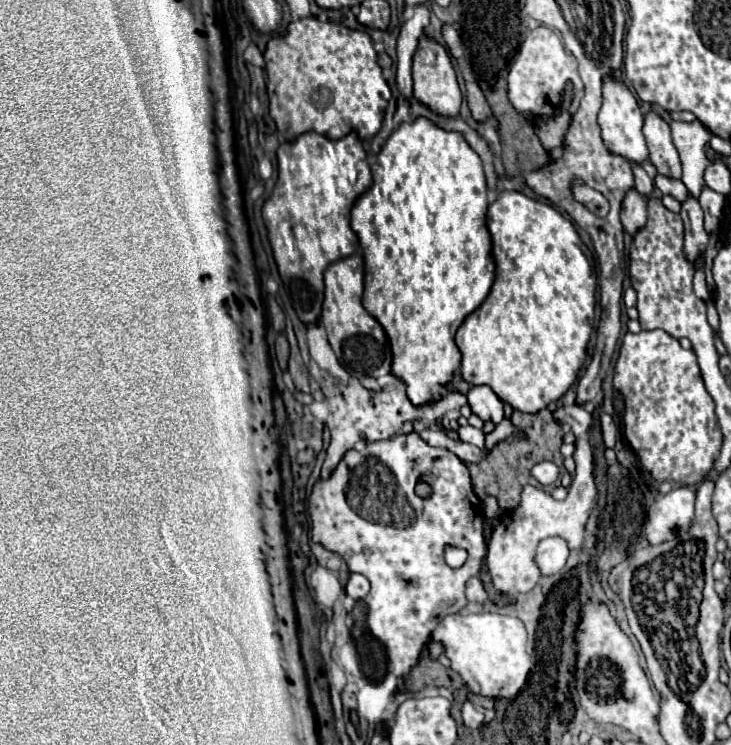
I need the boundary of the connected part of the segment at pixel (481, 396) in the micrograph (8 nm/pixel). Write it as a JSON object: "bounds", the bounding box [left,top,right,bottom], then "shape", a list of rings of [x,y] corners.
{"bounds":[466,385,504,425],"shape":[[[486,385],[470,387],[466,397],[472,413],[478,415],[482,421],[492,421],[494,425],[498,425],[504,419],[504,405],[490,387]]]}

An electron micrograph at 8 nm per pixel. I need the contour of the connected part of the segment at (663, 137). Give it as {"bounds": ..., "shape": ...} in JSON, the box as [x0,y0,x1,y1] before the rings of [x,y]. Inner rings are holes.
{"bounds":[642,111,682,179],"shape":[[[648,111],[644,115],[642,133],[644,133],[648,149],[650,149],[650,161],[656,165],[658,173],[662,173],[666,177],[680,179],[682,165],[680,165],[678,151],[672,143],[672,137],[670,137],[668,123],[656,111]]]}

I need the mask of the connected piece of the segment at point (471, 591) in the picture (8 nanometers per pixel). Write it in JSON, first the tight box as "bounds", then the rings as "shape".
{"bounds":[466,577,488,603],"shape":[[[472,577],[466,583],[466,597],[468,597],[468,601],[478,601],[478,603],[484,603],[488,599],[488,595],[486,595],[486,591],[482,587],[480,577]]]}

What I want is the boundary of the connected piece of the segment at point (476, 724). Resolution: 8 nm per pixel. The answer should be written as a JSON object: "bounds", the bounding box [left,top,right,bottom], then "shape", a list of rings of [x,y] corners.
{"bounds":[462,701,484,729],"shape":[[[470,701],[464,703],[462,707],[462,717],[464,717],[464,725],[470,729],[480,729],[484,727],[484,713],[474,709],[474,705]]]}

